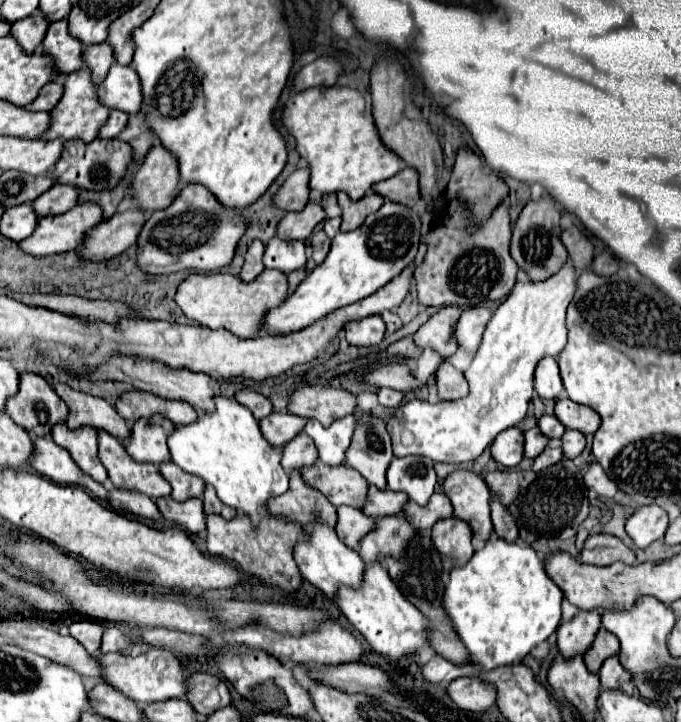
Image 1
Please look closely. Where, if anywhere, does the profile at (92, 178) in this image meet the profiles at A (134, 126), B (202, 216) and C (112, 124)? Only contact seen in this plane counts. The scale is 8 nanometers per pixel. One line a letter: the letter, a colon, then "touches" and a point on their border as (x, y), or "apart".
A: touches (129, 146)
B: apart
C: touches (107, 138)

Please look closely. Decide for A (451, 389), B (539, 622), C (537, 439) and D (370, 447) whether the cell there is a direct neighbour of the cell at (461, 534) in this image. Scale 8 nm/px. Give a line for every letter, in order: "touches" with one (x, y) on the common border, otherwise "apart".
A: apart
B: touches (468, 560)
C: apart
D: apart

